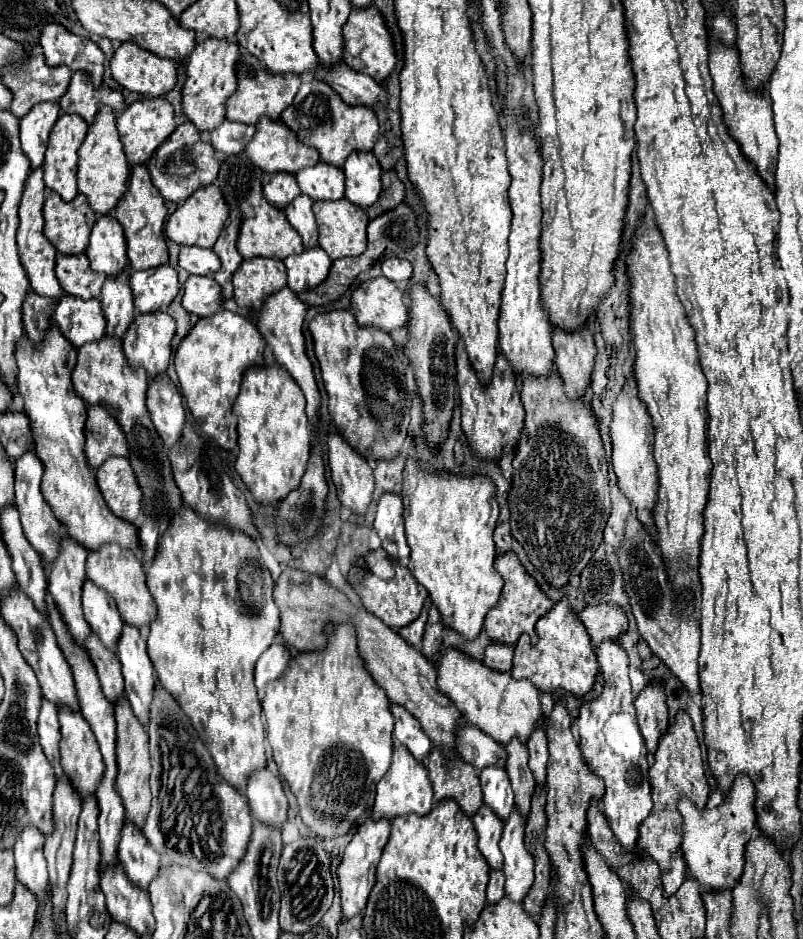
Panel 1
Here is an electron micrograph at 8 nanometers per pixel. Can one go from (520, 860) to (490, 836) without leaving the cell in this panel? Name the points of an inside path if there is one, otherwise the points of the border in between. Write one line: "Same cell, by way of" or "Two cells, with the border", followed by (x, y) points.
Two cells, with the border (501, 869), (504, 857), (502, 852), (500, 852), (498, 844), (500, 843), (505, 823)

